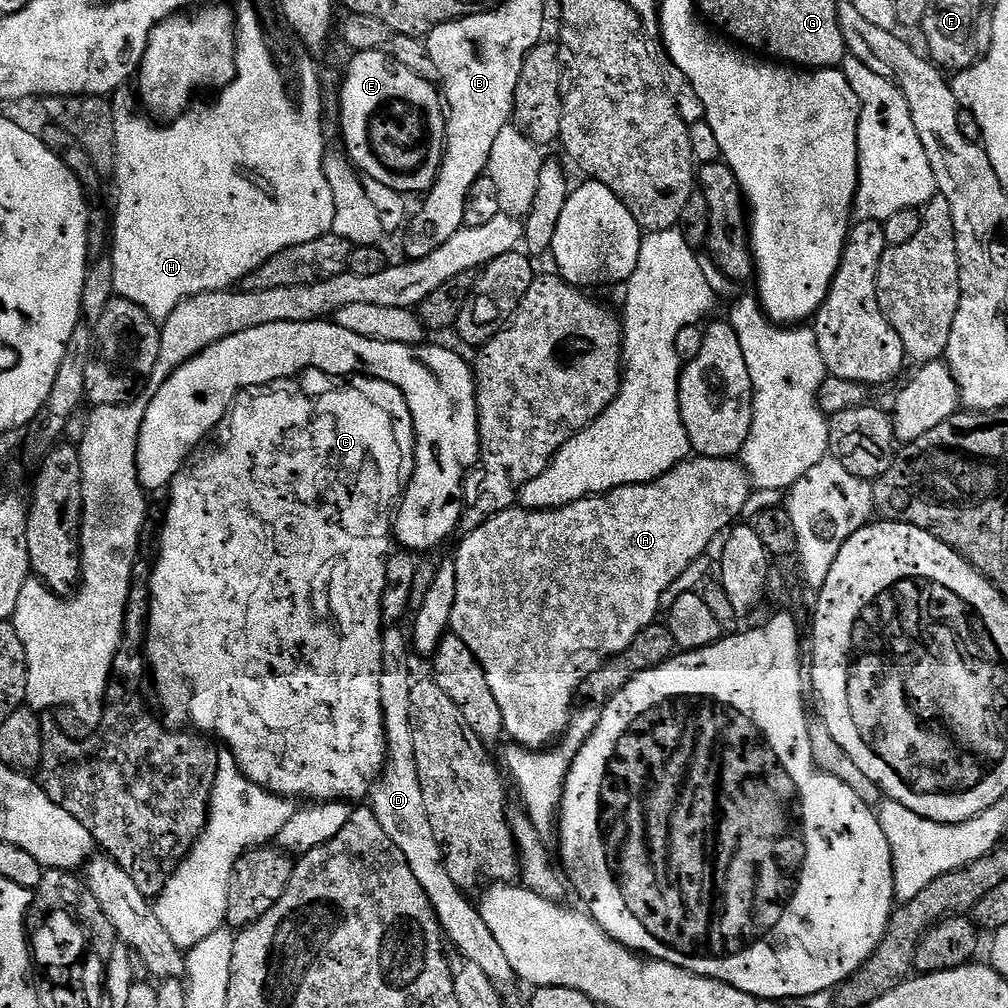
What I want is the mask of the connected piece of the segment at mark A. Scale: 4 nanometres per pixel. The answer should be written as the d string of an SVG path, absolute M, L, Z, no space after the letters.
M696 456L680 461L669 472L652 480L648 484L627 484L609 492L601 492L599 496L584 496L560 508L525 508L523 506L508 506L497 516L492 516L481 522L478 527L467 533L468 537L460 544L456 552L456 593L452 607L451 631L478 658L482 670L486 670L486 682L490 682L490 690L502 709L504 731L509 737L513 736L517 745L527 749L546 749L553 742L559 741L565 735L568 724L572 720L574 705L578 700L578 693L584 680L594 674L599 668L614 656L620 656L650 625L657 623L660 603L668 592L668 587L707 550L716 535L727 533L739 521L743 514L743 506L747 498L754 491L752 482L748 478L748 471L744 469L739 459L710 458Z

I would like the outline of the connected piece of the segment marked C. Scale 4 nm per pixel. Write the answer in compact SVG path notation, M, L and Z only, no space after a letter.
M310 368L299 378L274 380L262 386L243 388L236 395L235 402L228 407L228 412L221 418L219 426L216 427L215 440L216 444L209 443L172 481L168 493L168 512L164 515L164 527L160 529L160 552L152 566L152 598L148 606L146 660L150 665L151 679L152 676L156 679L156 696L160 699L161 708L159 711L169 725L191 726L193 729L215 738L225 749L232 751L243 776L250 778L250 782L262 786L266 791L274 793L275 796L295 798L300 802L363 801L371 792L373 784L381 777L388 758L387 734L384 729L382 706L382 642L386 629L382 614L382 590L386 590L386 566L389 556L394 551L394 509L399 505L404 495L404 489L407 488L412 477L412 472L416 469L416 427L412 421L410 406L402 394L402 390L398 390L398 386L385 380L374 380L371 376L363 374L353 374L347 378L341 378L331 376L328 372L317 368Z

